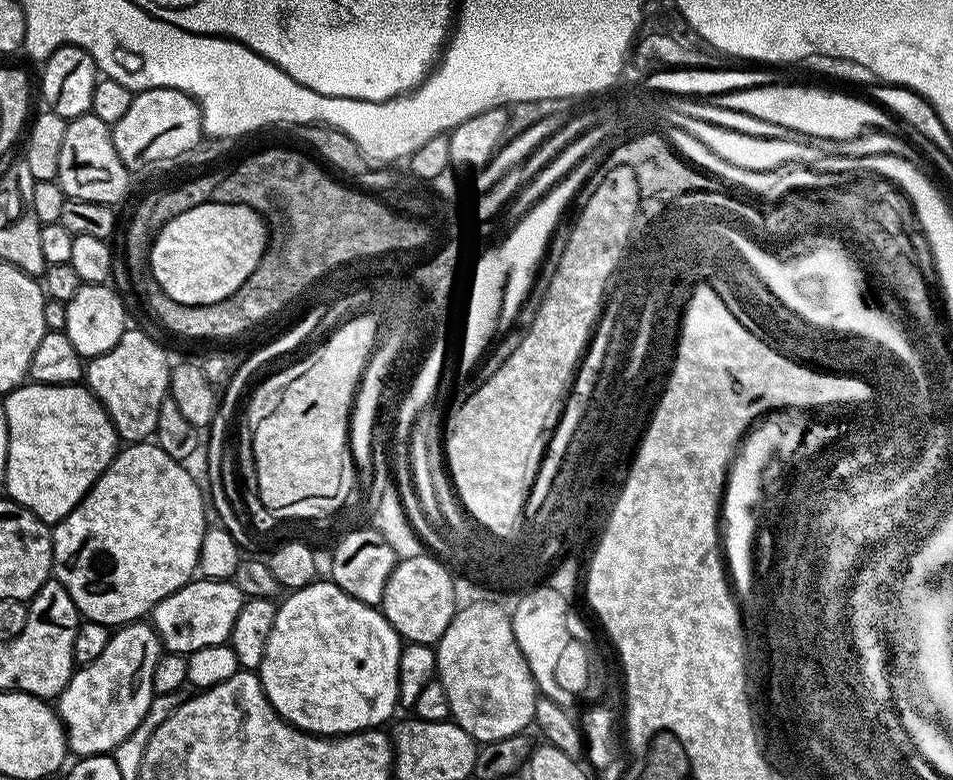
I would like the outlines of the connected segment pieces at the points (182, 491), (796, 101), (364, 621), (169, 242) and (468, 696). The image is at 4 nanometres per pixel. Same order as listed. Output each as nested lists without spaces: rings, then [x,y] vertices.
[[[154,442],[129,443],[117,451],[116,457],[110,462],[108,471],[103,472],[97,478],[96,485],[85,494],[79,506],[70,514],[66,514],[66,518],[59,520],[52,528],[52,571],[54,578],[58,582],[62,582],[62,586],[66,586],[66,594],[70,594],[70,598],[74,598],[74,606],[80,611],[84,620],[93,620],[109,626],[123,626],[143,621],[151,613],[155,604],[162,602],[162,598],[174,594],[174,590],[186,586],[189,580],[197,575],[200,563],[200,547],[206,531],[206,523],[204,524],[206,496],[201,485],[199,488],[195,478],[184,468],[187,467],[181,461],[170,458],[170,454],[163,452]]]
[[[776,88],[774,94],[768,94],[763,97],[760,94],[749,94],[743,90],[738,90],[736,93],[727,92],[724,96],[716,97],[715,107],[725,108],[726,111],[732,112],[737,108],[744,116],[749,116],[752,120],[768,119],[770,123],[777,124],[780,128],[789,128],[789,133],[799,134],[804,138],[813,138],[820,136],[826,139],[852,139],[855,136],[865,135],[869,130],[882,130],[890,124],[888,116],[876,116],[879,111],[872,112],[872,108],[864,108],[864,104],[852,104],[852,100],[840,100],[840,96],[832,96],[829,99],[826,96],[820,96],[820,92],[792,92],[792,88]]]
[[[317,578],[304,588],[298,588],[287,593],[288,596],[279,601],[276,617],[274,618],[274,630],[270,630],[270,642],[266,642],[266,654],[262,658],[258,669],[258,675],[266,698],[274,706],[274,710],[289,724],[301,728],[304,732],[310,732],[317,736],[347,736],[350,732],[362,732],[376,730],[392,716],[392,711],[397,711],[400,695],[398,694],[398,658],[402,647],[402,638],[392,628],[392,623],[384,617],[379,607],[371,604],[363,604],[361,600],[355,600],[350,594],[346,594],[331,579]]]
[[[209,202],[202,206],[194,206],[194,210],[186,210],[186,214],[178,214],[174,218],[170,218],[165,224],[159,225],[158,231],[153,235],[151,245],[148,250],[148,268],[150,274],[155,278],[156,285],[170,298],[174,298],[174,302],[182,302],[183,304],[210,304],[221,303],[223,299],[230,298],[238,290],[250,274],[254,273],[255,268],[259,264],[259,260],[266,256],[264,247],[268,244],[268,228],[264,225],[265,217],[256,209],[246,206],[245,204],[217,204]]]
[[[476,600],[473,604],[457,607],[446,634],[435,645],[436,670],[440,685],[450,698],[451,719],[466,730],[477,742],[501,740],[507,736],[519,736],[524,728],[533,723],[535,704],[538,697],[536,680],[530,674],[530,666],[514,638],[512,617],[488,600]]]

